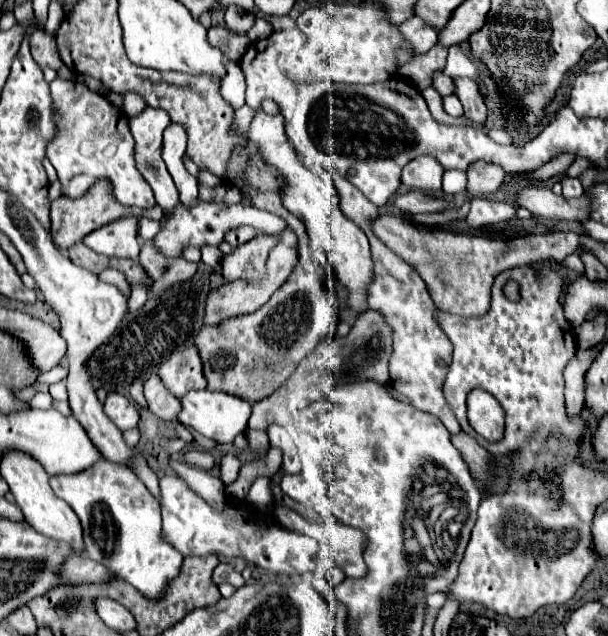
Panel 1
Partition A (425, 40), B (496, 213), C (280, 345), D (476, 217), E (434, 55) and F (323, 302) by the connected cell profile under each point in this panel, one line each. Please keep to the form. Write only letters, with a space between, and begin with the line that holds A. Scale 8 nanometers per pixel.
A
B D
C F
E

